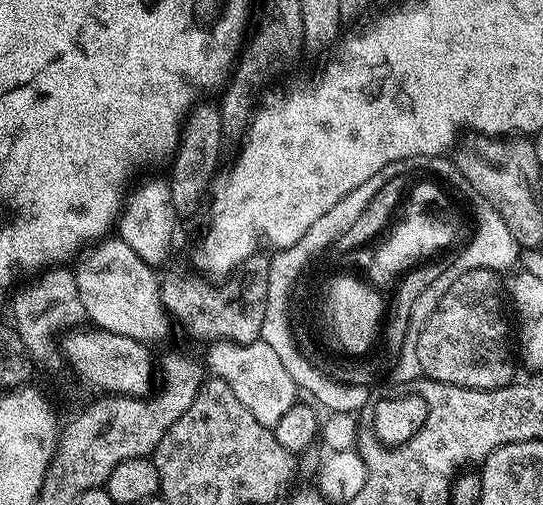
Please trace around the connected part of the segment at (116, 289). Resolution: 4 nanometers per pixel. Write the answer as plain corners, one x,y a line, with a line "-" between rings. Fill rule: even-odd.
120,239
110,240
97,242
77,262
78,269
73,270
80,303
84,303
89,324
116,335
128,335
128,339
155,343
169,335
172,322
171,314
162,303
159,274
144,263
128,243

